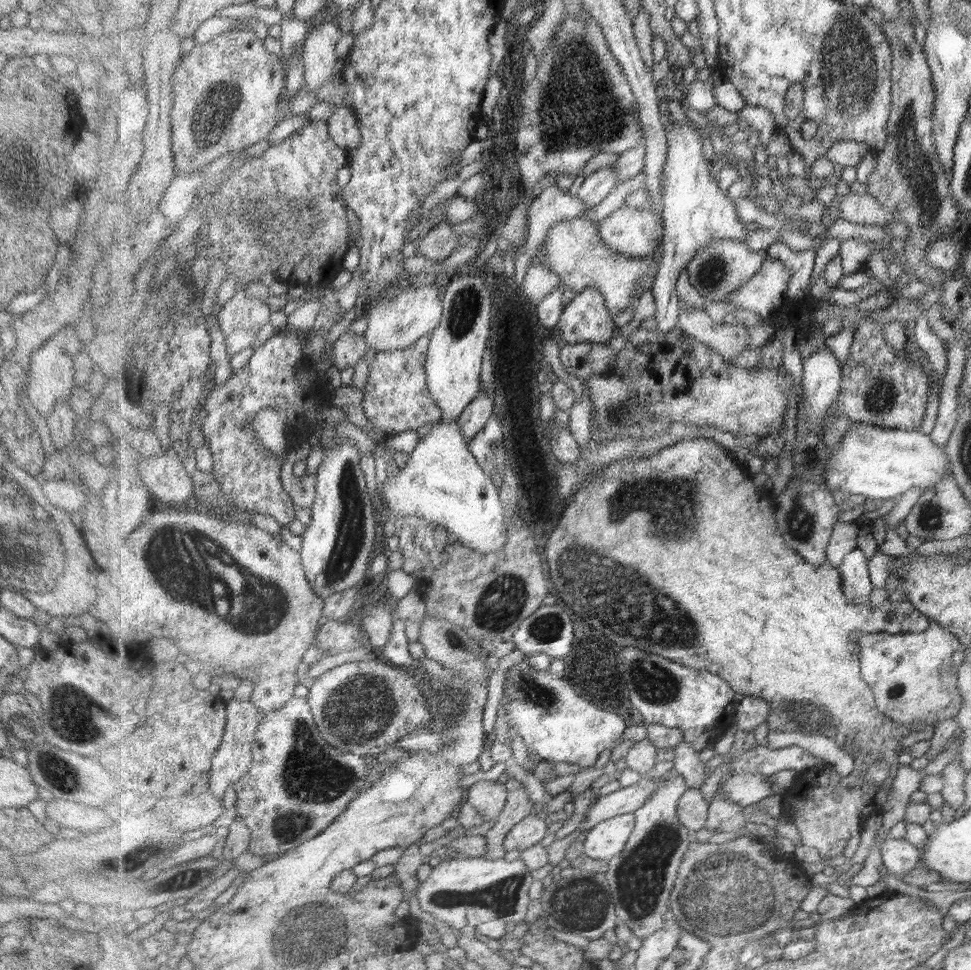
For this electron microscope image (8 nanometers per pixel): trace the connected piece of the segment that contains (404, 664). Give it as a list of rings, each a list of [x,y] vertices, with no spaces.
[[[395,617],[390,639],[383,646],[381,658],[401,668],[408,668],[412,671],[422,673],[421,667],[418,667],[417,659],[413,658],[413,656],[407,652],[409,638],[407,638],[407,634],[405,634],[405,628],[407,628],[407,626],[405,626],[403,620]]]

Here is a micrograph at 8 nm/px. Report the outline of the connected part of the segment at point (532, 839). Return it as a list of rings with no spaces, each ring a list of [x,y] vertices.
[[[530,814],[519,822],[507,835],[504,847],[509,850],[520,850],[521,852],[541,842],[548,832],[548,821],[538,814]]]

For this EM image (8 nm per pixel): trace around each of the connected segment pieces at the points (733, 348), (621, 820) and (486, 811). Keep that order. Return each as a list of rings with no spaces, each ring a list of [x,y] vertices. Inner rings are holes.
[[[681,307],[678,324],[689,337],[703,342],[727,360],[749,349],[749,329],[737,324],[717,326],[706,310]]]
[[[633,813],[605,820],[586,834],[581,848],[595,861],[610,861],[622,853],[635,826],[636,816]]]
[[[479,780],[466,790],[465,802],[484,818],[487,823],[497,822],[505,809],[510,793],[504,784]]]

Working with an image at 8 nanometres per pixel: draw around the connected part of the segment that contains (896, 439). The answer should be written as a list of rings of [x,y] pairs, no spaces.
[[[856,421],[845,433],[840,447],[830,453],[824,477],[831,490],[861,494],[873,500],[895,502],[911,488],[920,488],[924,493],[937,486],[952,470],[948,453],[935,444],[930,434],[923,434],[919,430],[889,430]]]

